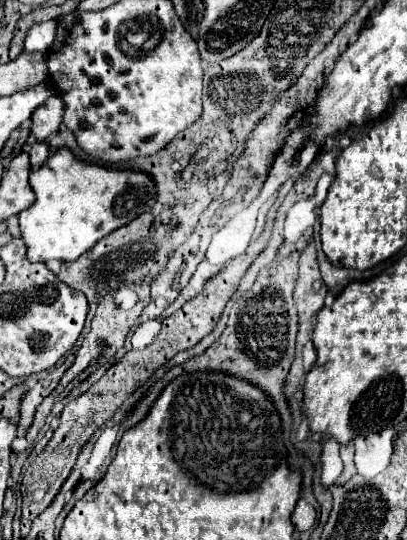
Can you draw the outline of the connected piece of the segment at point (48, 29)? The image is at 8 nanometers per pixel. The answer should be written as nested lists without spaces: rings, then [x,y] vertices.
[[[47,21],[47,23],[33,25],[27,33],[25,49],[27,51],[49,51],[55,43],[55,35],[57,35],[55,27],[57,27],[57,21]]]

